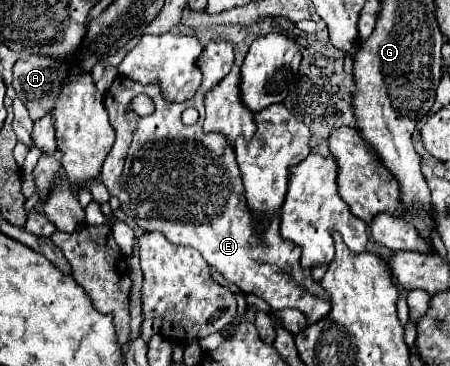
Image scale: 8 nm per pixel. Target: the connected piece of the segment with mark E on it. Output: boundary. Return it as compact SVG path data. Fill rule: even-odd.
M210 41L200 57L204 81L196 97L184 103L166 101L156 83L140 85L138 81L118 75L104 97L110 125L116 131L116 143L102 165L100 181L106 185L110 195L120 199L120 209L144 231L160 231L174 245L194 247L208 265L216 267L244 293L254 293L274 311L286 307L298 309L308 317L308 323L314 323L330 309L328 293L324 293L320 285L316 289L316 283L312 283L304 269L300 281L300 249L290 241L280 241L280 233L276 233L276 217L264 233L256 233L254 217L244 201L244 187L234 149L228 149L222 137L202 131L204 97L230 73L232 65L232 45ZM136 93L146 93L156 101L152 115L140 117L128 109ZM186 107L196 107L200 111L200 121L192 127L186 127L180 121Z

